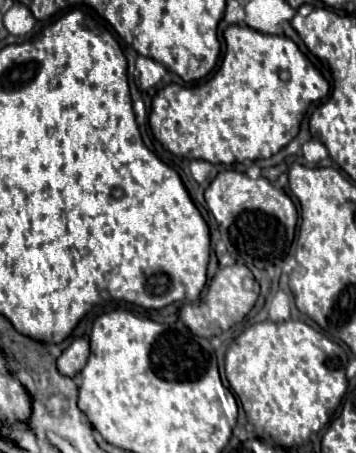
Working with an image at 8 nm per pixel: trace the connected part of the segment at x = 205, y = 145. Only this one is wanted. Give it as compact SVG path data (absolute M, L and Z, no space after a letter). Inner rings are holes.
M233 24L223 32L223 38L227 50L215 76L191 86L169 84L161 88L151 102L149 126L153 136L175 156L199 158L211 164L235 164L243 160L269 158L297 136L305 110L311 102L327 99L329 84L287 36L269 36L245 24Z

